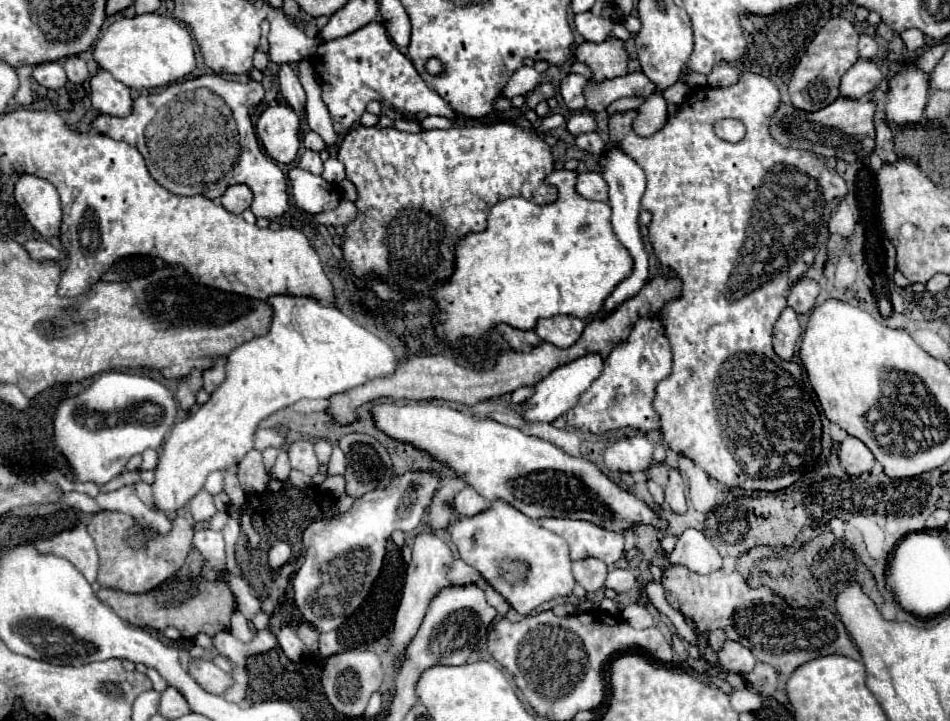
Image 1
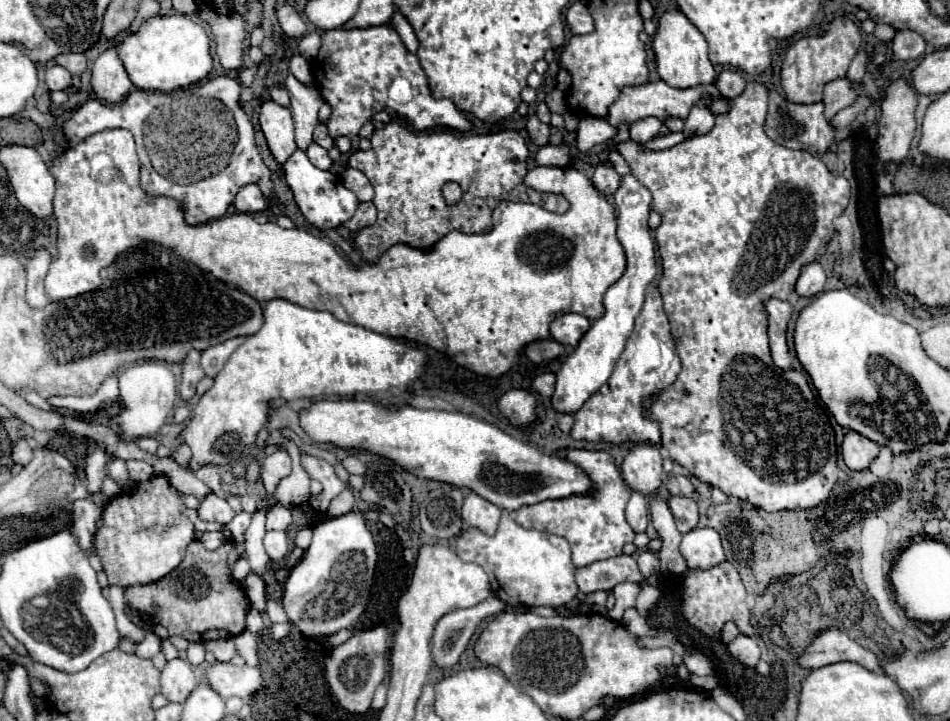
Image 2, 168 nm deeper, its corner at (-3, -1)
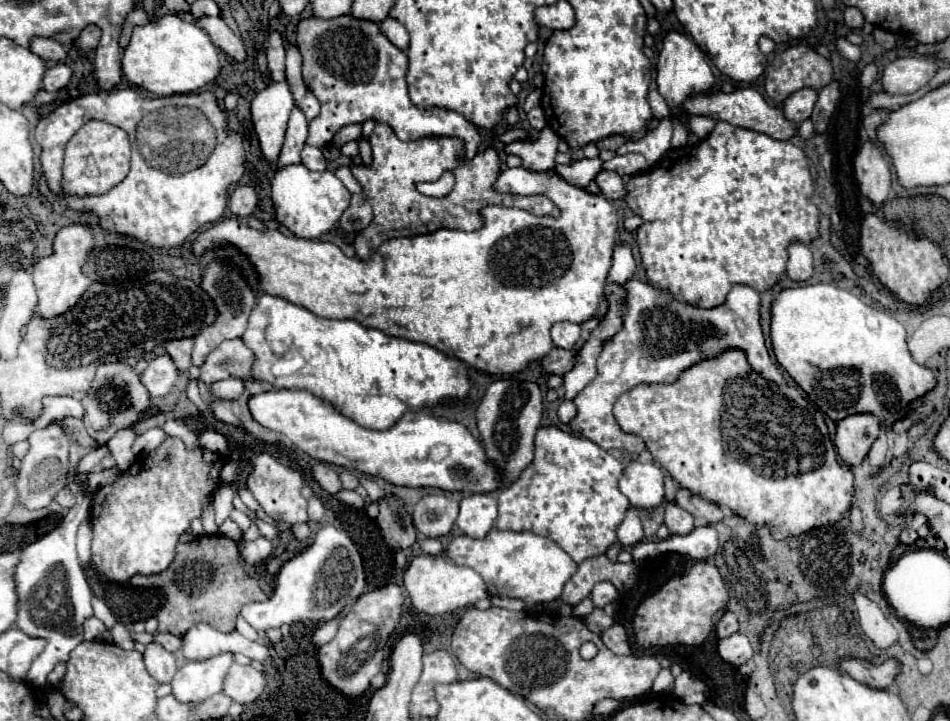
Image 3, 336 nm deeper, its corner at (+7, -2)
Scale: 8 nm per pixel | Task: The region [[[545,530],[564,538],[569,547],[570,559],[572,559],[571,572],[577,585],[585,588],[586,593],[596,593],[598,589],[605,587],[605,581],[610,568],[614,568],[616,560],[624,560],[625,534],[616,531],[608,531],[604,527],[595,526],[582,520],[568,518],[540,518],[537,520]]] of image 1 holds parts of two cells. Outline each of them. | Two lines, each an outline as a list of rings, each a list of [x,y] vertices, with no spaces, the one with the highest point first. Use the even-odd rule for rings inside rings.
[[[540,518],[537,520],[545,530],[564,538],[569,547],[570,559],[598,558],[610,568],[616,560],[624,560],[625,534],[608,531],[582,520],[568,518]]]
[[[584,558],[572,561],[571,572],[577,585],[585,588],[586,593],[596,593],[605,587],[610,567],[598,558]]]

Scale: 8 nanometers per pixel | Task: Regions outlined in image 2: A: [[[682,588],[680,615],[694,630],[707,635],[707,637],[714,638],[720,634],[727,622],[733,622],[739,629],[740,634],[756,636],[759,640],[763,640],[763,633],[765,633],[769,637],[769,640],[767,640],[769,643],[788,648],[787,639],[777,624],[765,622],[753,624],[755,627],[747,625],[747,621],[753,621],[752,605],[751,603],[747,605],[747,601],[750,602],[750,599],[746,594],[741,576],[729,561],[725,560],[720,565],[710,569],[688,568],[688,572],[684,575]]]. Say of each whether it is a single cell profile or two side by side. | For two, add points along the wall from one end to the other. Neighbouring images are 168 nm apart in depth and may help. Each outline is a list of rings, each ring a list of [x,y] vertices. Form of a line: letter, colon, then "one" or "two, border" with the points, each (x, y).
A: one

